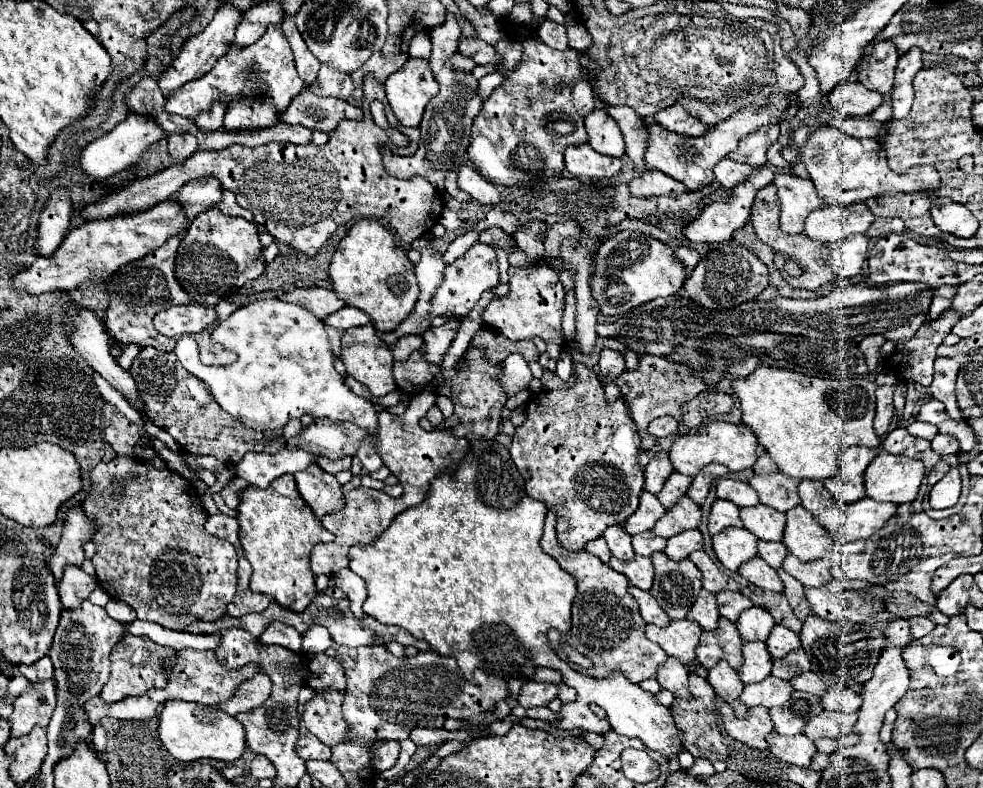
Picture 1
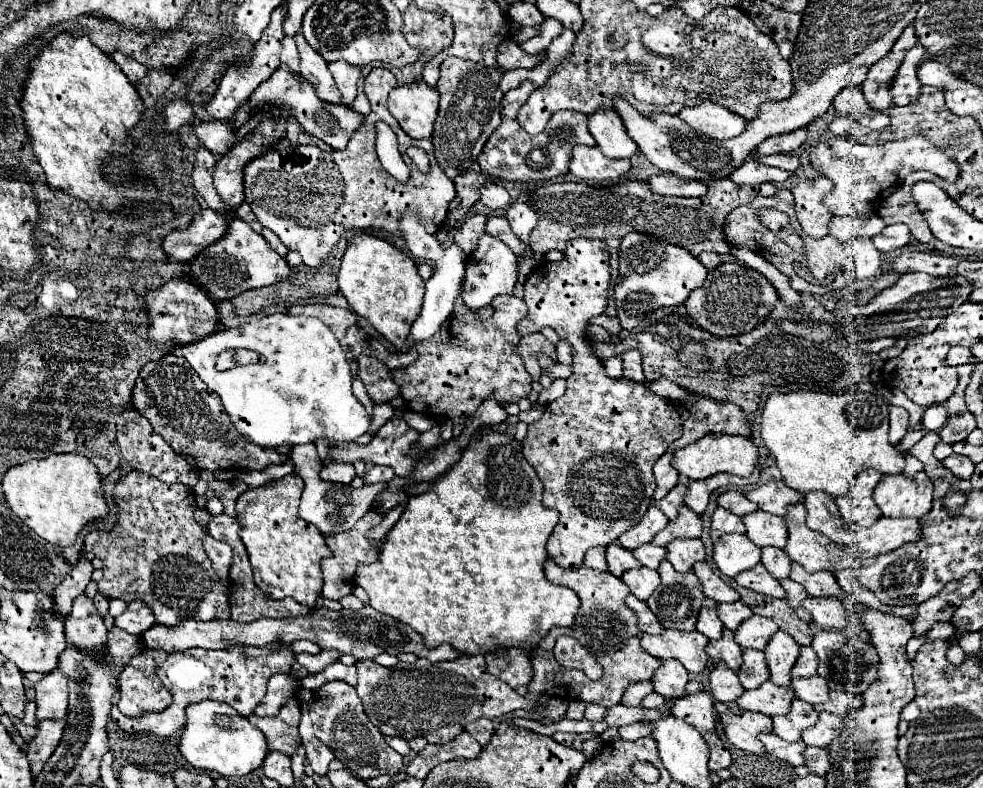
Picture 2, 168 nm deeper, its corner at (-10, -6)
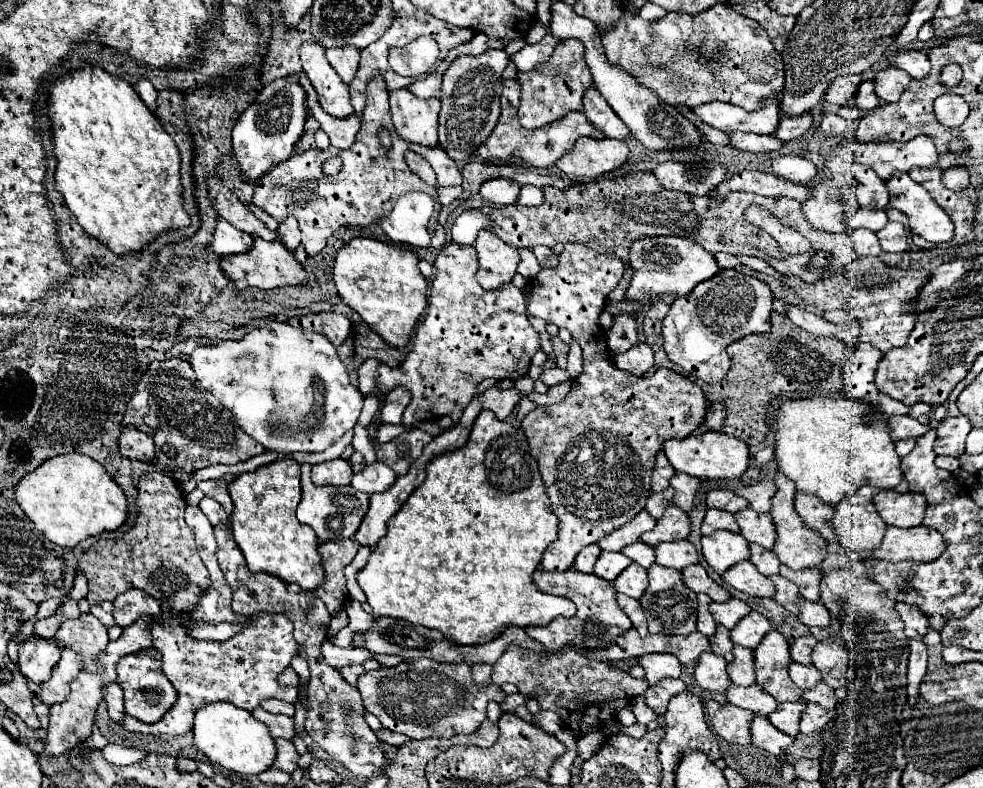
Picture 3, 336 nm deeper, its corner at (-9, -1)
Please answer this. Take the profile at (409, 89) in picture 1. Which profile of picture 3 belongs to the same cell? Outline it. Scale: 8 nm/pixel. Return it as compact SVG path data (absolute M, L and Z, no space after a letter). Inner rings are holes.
M402 88L390 92L390 110L392 124L402 140L422 144L428 148L438 146L440 100L422 100Z

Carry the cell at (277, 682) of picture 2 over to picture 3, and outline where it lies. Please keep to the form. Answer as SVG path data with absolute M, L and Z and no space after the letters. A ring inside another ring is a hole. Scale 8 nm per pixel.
M264 700L262 702L262 708L270 714L284 714L284 716L294 716L294 704L288 704L284 700Z

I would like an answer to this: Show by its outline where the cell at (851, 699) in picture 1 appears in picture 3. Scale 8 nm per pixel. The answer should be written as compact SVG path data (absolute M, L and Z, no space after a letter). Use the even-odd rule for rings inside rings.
M820 682L818 686L814 686L812 690L804 690L802 698L806 702L816 702L820 704L822 708L826 710L832 710L836 706L836 696L834 696L834 690L830 686L826 686L824 682Z

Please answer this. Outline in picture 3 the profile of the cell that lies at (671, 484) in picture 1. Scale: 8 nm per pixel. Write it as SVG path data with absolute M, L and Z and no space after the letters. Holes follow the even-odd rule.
M666 488L666 490L658 492L658 494L650 494L650 498L648 498L648 502L646 502L648 514L650 514L652 518L660 520L662 514L664 514L664 510L666 510L666 506L672 504L672 496L674 496L674 490L672 490L672 488Z

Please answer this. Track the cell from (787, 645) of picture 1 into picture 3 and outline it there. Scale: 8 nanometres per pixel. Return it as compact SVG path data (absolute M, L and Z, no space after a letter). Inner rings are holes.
M770 630L758 648L754 650L756 684L760 684L776 702L796 702L802 698L802 690L790 680L788 642L778 630Z

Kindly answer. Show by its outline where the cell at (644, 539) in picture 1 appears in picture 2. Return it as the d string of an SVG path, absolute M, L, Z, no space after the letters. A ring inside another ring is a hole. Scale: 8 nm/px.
M647 543L643 547L637 547L635 551L631 551L635 555L635 559L641 561L641 565L649 567L649 569L657 569L659 563L665 559L665 547L657 547L653 543Z

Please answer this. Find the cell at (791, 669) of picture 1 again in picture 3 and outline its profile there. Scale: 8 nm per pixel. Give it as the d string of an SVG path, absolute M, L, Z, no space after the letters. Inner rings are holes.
M812 634L808 636L800 636L794 640L794 644L790 646L790 654L792 654L792 660L800 662L800 664L810 664L810 654L812 654L812 648L816 644L816 638Z

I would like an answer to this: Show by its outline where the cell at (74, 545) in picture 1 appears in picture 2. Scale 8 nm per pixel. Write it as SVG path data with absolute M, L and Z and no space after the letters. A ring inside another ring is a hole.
M81 553L79 563L73 565L73 569L71 569L69 575L63 579L63 583L59 583L59 587L55 587L55 591L53 591L55 613L59 613L59 615L69 615L73 599L85 591L87 583L91 581L91 573L93 573L93 565L91 565L91 561L85 559L85 555Z

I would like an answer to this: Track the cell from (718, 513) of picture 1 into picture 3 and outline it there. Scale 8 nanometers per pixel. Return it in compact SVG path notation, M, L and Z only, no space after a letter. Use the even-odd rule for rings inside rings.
M708 510L706 516L704 516L704 522L702 522L702 528L700 532L706 536L706 534L712 534L716 530L730 530L730 532L738 532L738 524L734 520L734 514L726 512L726 510Z

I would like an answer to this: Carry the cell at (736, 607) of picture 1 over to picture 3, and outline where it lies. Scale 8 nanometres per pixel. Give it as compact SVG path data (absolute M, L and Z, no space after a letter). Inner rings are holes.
M730 598L728 602L722 602L722 604L712 602L712 604L710 604L710 614L712 614L712 618L714 618L718 624L722 624L722 626L726 626L726 628L730 630L730 628L734 628L746 614L750 614L750 606L748 606L746 602L742 602L742 600L738 600L738 598Z

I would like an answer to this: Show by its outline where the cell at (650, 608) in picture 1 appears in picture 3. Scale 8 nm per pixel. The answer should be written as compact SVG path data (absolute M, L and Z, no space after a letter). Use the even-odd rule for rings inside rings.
M616 594L616 600L618 600L618 606L626 612L626 616L632 620L634 628L638 630L638 634L642 636L648 636L648 628L646 628L646 616L640 608L640 602L626 596L626 594Z

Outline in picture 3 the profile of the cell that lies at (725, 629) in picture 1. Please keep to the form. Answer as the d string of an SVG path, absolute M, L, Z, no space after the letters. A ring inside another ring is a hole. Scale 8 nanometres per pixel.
M718 626L716 628L716 634L710 638L710 646L712 646L712 652L714 654L720 654L726 658L726 662L730 662L734 656L732 656L732 640L730 640L730 634L728 634L728 628L724 626Z

